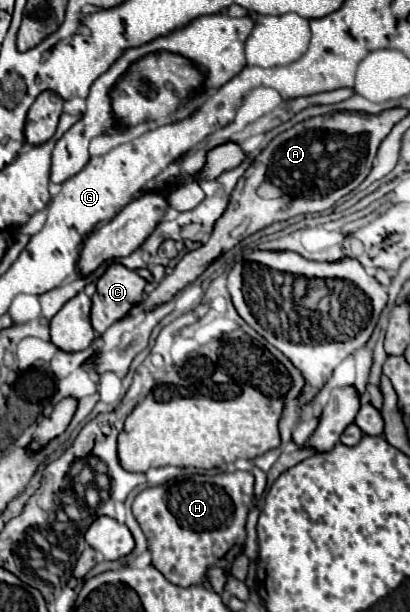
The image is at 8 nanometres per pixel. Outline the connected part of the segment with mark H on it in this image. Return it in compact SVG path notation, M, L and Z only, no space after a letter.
M247 471L235 473L217 473L217 475L191 475L179 477L167 485L147 487L133 501L133 515L139 521L149 551L153 555L153 565L175 585L191 587L207 581L207 569L221 567L223 571L231 569L233 559L243 551L247 531L247 513L253 505L253 475Z

